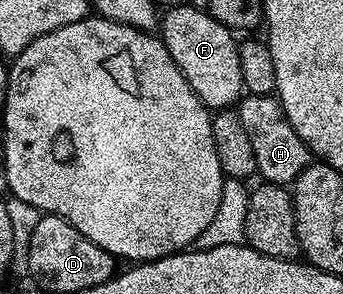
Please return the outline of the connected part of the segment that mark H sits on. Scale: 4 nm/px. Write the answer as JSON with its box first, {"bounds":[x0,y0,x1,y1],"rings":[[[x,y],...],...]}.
{"bounds":[237,94,313,185],"rings":[[[244,94],[237,104],[241,117],[241,125],[245,125],[245,133],[249,133],[249,142],[253,144],[255,169],[266,182],[280,185],[294,184],[300,175],[312,162],[313,156],[305,141],[293,129],[283,112],[278,98],[274,94],[252,95]]]}

